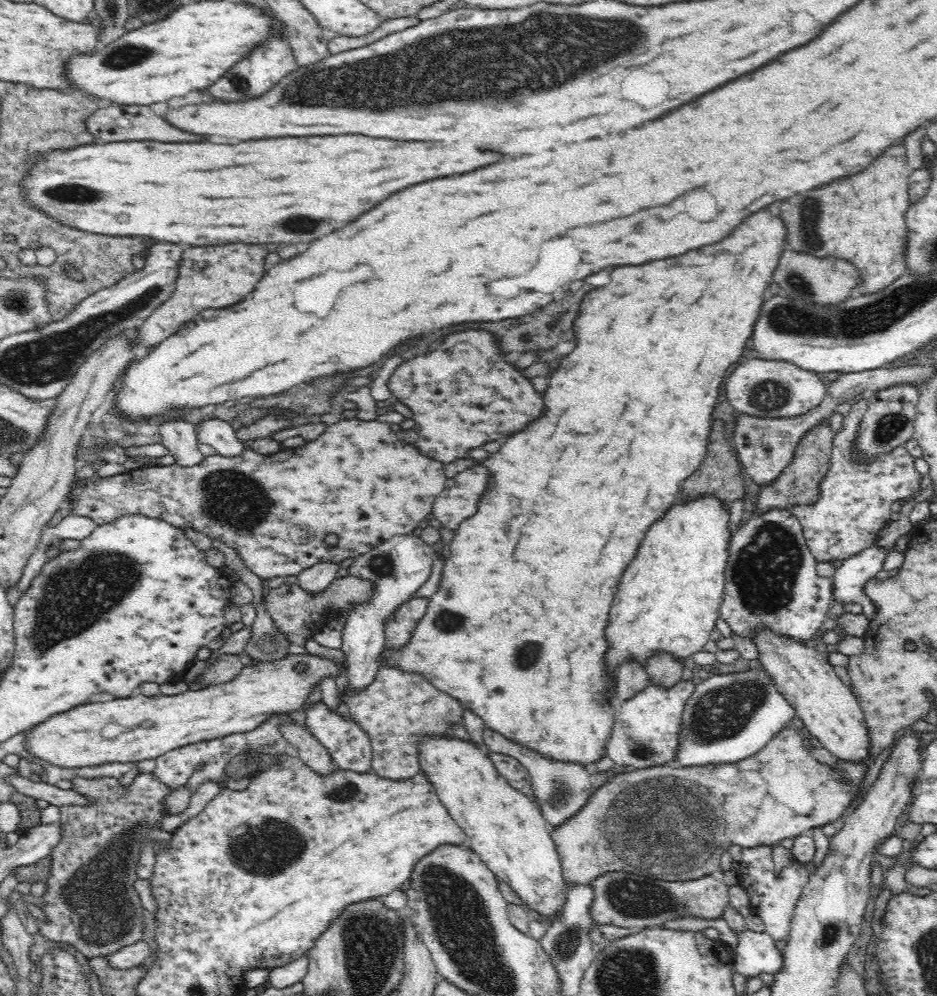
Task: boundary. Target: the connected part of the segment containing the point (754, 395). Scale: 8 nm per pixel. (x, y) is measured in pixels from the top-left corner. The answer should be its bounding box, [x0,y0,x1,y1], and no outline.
[724,360,828,420]

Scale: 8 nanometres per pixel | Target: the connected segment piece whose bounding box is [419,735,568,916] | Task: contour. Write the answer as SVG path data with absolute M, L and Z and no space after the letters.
M451 735L450 737L446 736L429 736L429 738L423 738L421 740L421 744L419 747L419 761L420 766L422 767L422 772L424 775L429 778L429 781L432 784L432 791L434 798L442 801L448 813L456 819L456 823L462 827L464 833L466 833L466 846L474 851L476 854L482 857L482 862L486 863L486 866L490 868L494 874L506 884L509 884L528 904L532 904L532 909L536 910L539 914L543 916L552 916L557 912L562 910L562 904L567 902L566 892L568 882L564 881L564 871L565 868L562 867L562 859L560 859L560 855L558 855L558 847L556 847L556 843L554 843L554 839L552 839L552 825L546 822L546 817L540 811L540 807L538 804L534 802L529 796L526 796L523 792L520 792L512 783L512 781L508 781L504 775L500 774L498 771L498 767L492 763L492 757L488 755L488 750L486 747L479 743L471 742L471 740L465 740L465 736L460 735Z

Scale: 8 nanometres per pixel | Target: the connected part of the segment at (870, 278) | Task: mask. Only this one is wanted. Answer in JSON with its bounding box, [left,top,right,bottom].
[784,144,914,294]

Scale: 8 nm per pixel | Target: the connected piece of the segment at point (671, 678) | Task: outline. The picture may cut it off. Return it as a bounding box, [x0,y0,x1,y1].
[646,652,684,689]

